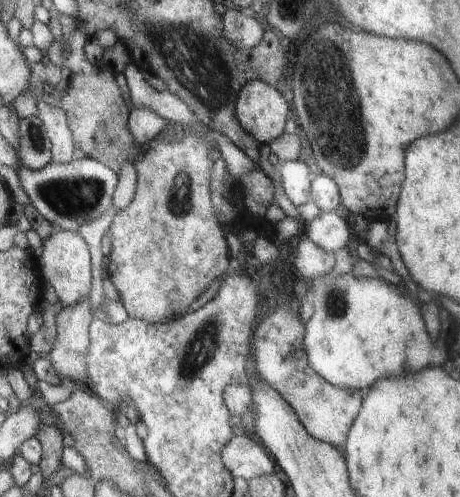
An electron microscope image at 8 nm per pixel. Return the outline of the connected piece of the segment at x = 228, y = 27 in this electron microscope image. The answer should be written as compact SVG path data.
M227 10L223 15L224 36L232 46L254 49L262 38L262 26L254 18L242 14L247 12Z

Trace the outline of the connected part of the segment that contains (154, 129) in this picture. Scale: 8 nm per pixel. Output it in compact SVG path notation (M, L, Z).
M134 107L130 111L129 129L135 143L141 148L148 146L171 124L163 120L158 114L145 107Z

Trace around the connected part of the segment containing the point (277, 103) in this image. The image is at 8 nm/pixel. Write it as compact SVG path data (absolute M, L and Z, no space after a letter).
M254 80L242 88L236 106L236 114L238 123L248 134L252 135L258 143L269 145L284 132L284 124L288 120L288 104L278 90L274 90L265 81Z

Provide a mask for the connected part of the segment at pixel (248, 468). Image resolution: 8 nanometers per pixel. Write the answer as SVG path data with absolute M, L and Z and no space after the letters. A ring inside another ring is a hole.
M245 434L234 435L223 451L225 466L230 473L243 480L250 481L255 474L274 473L274 463L260 442L248 438Z

